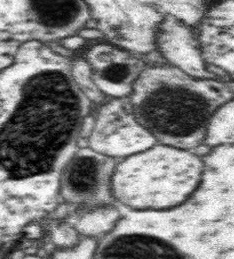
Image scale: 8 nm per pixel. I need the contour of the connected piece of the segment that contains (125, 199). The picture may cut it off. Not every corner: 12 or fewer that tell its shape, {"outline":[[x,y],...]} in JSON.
{"outline":[[155,145],[123,159],[115,199],[175,207],[195,191],[201,157]]}

